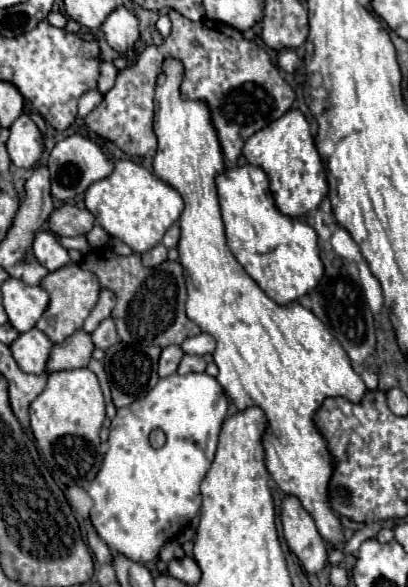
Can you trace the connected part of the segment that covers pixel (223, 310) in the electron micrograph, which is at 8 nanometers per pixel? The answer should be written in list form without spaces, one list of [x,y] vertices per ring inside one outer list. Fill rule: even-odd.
[[[165,59],[155,89],[155,135],[159,147],[153,159],[153,171],[165,183],[175,187],[185,201],[185,209],[179,219],[181,239],[177,249],[179,249],[179,263],[183,265],[185,287],[187,287],[187,303],[185,303],[187,317],[195,325],[199,325],[203,333],[215,337],[217,347],[213,357],[215,357],[215,365],[219,367],[217,381],[221,383],[225,393],[235,401],[237,409],[247,409],[257,405],[265,411],[269,419],[269,427],[265,435],[265,455],[267,455],[265,459],[273,481],[285,495],[293,495],[299,499],[299,503],[315,519],[317,529],[327,543],[339,545],[345,541],[343,525],[339,517],[333,513],[333,509],[329,509],[329,477],[333,475],[333,455],[329,453],[327,441],[315,427],[313,417],[327,397],[345,397],[347,401],[357,403],[367,393],[367,387],[359,377],[359,373],[355,373],[355,369],[351,367],[345,349],[341,349],[339,341],[309,309],[305,309],[301,303],[293,303],[289,307],[277,305],[261,291],[261,287],[245,273],[245,269],[237,263],[237,259],[229,251],[217,189],[215,189],[215,177],[227,169],[227,163],[219,145],[217,131],[211,121],[209,105],[201,99],[195,101],[183,99],[179,89],[181,81],[183,81],[183,63],[179,59]]]

